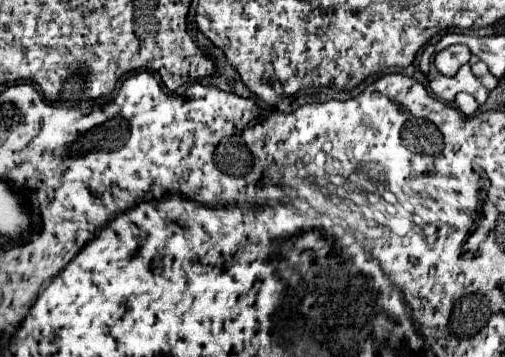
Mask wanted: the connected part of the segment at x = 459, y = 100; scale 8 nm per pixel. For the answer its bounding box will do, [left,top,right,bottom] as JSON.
[455,93,479,117]

